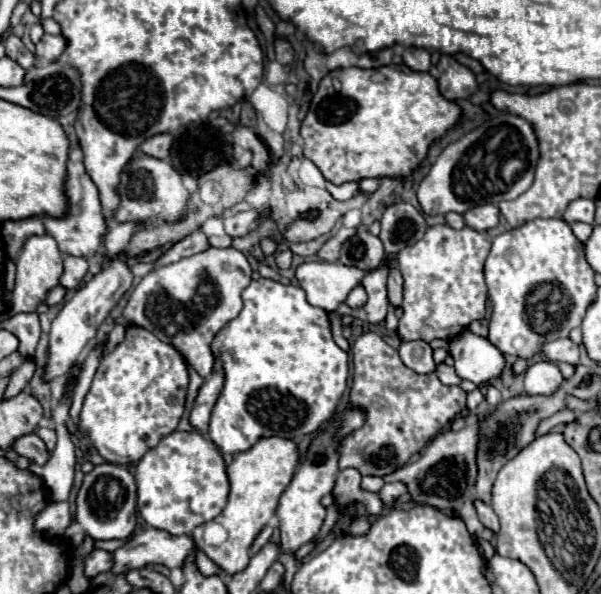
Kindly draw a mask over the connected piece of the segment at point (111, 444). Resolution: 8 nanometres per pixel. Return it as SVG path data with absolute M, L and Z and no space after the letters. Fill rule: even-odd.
M128 325L124 341L118 343L112 351L106 351L96 369L90 391L80 411L80 429L90 437L90 441L94 443L96 451L104 457L104 461L116 465L138 463L138 459L150 447L154 447L154 443L158 443L162 435L168 435L178 427L178 421L186 405L188 381L190 377L186 359L174 345L160 341L154 333L150 333L144 327Z

